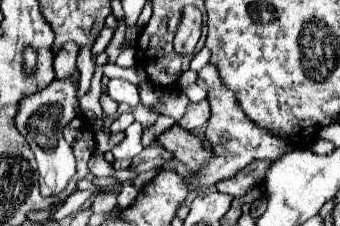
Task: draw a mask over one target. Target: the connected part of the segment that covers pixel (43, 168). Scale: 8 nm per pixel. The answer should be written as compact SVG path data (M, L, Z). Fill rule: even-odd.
M70 79L52 81L46 89L28 95L20 101L16 113L16 129L32 147L36 161L38 161L38 175L40 175L40 193L44 197L58 195L66 189L68 181L76 173L76 163L70 145L64 141L64 127L76 117L76 85Z

